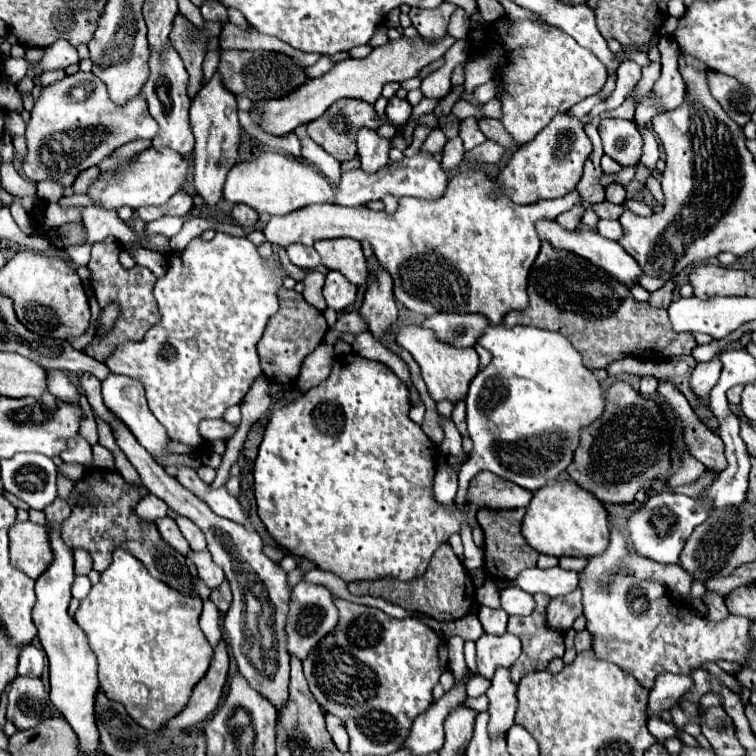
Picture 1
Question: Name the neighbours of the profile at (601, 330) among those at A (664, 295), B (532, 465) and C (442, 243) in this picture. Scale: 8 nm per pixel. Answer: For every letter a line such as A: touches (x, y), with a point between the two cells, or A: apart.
A: touches (657, 307)
B: touches (556, 332)
C: touches (527, 284)

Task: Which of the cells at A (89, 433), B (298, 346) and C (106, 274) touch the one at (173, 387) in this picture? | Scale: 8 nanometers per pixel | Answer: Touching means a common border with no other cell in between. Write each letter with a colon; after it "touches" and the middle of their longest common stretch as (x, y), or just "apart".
A: apart
B: touches (263, 332)
C: touches (148, 329)

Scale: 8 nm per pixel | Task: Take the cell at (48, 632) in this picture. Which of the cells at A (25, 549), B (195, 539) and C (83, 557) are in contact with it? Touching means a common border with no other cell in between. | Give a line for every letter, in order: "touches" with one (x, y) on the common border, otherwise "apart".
A: touches (51, 553)
B: apart
C: touches (74, 562)

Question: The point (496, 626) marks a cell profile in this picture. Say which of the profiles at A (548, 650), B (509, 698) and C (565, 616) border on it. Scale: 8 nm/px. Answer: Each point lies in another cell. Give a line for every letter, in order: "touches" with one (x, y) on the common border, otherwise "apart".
A: touches (506, 623)
B: apart
C: apart

